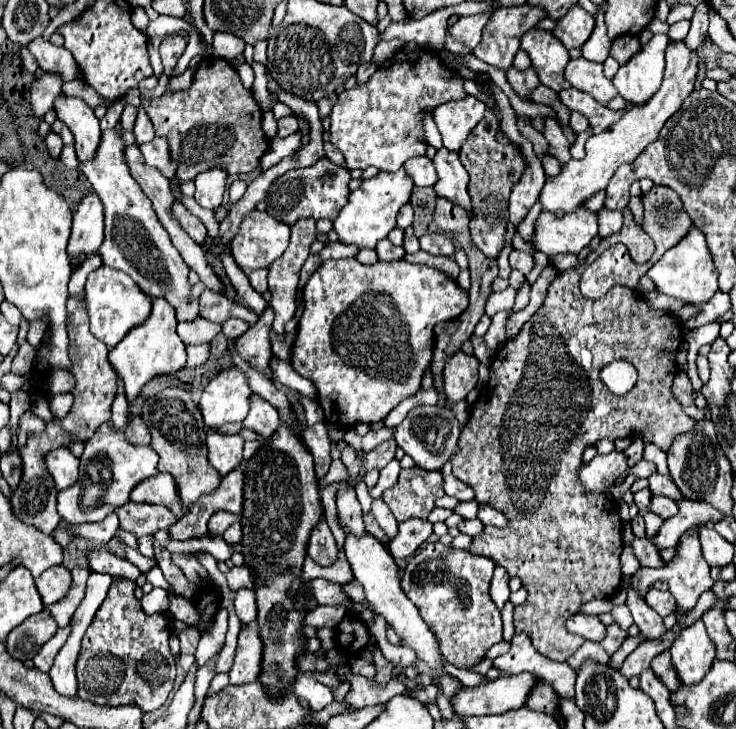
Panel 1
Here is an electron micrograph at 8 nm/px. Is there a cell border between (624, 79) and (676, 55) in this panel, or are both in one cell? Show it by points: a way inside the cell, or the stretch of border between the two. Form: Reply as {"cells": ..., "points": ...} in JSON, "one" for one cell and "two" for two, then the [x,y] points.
{"cells":"two","points":[[635,105],[645,104],[660,88],[666,66],[665,52],[669,47],[670,41]]}

